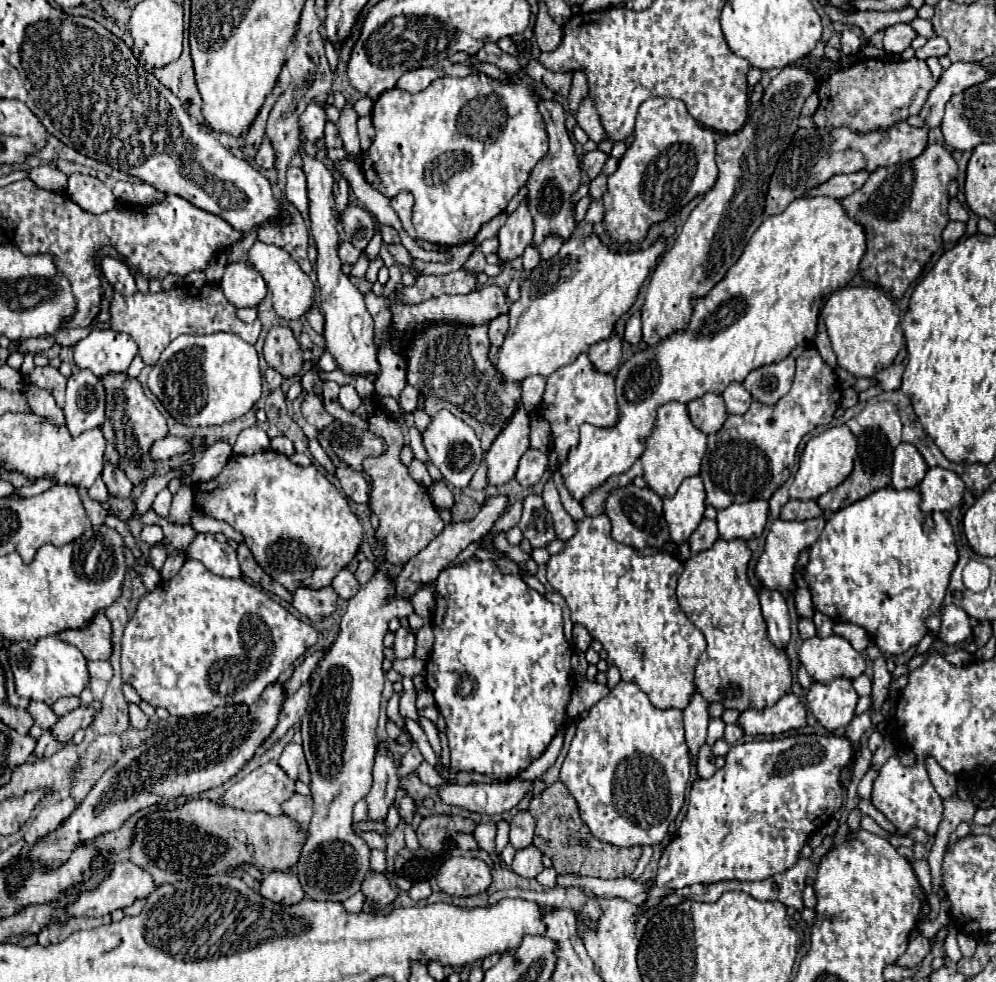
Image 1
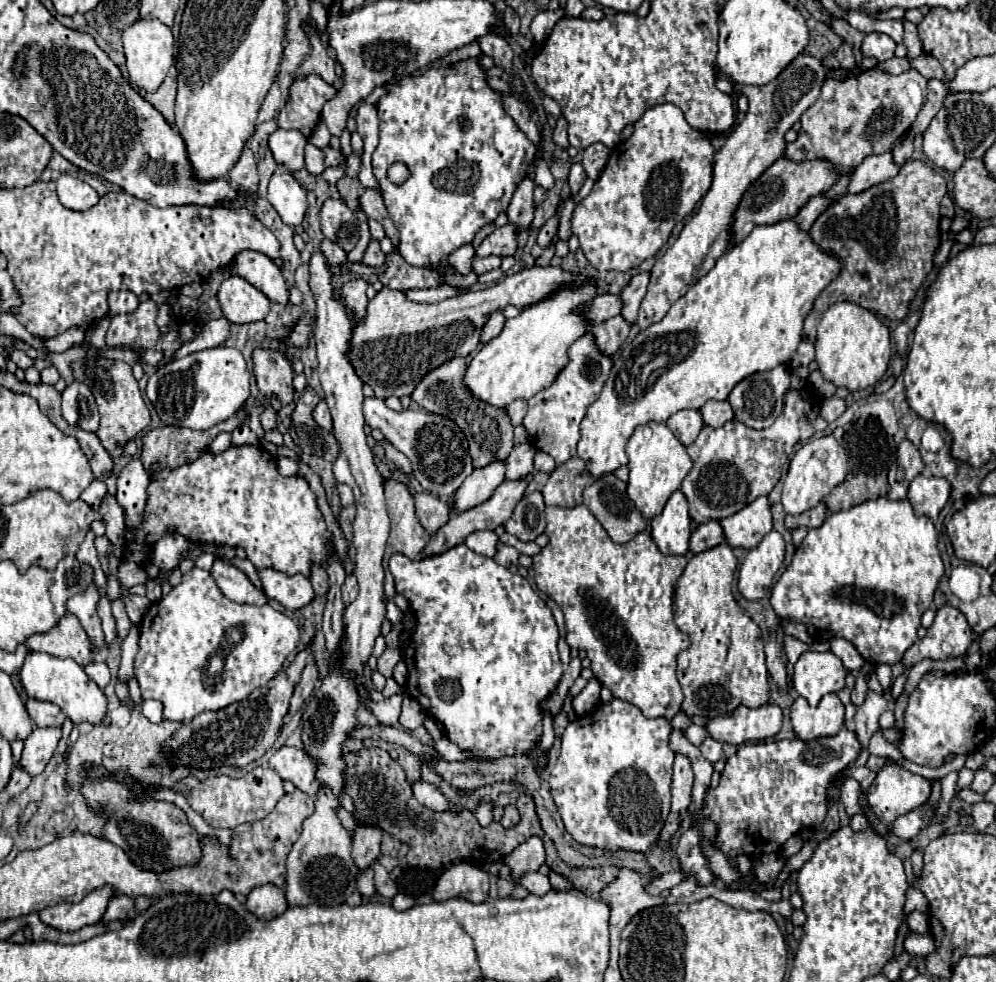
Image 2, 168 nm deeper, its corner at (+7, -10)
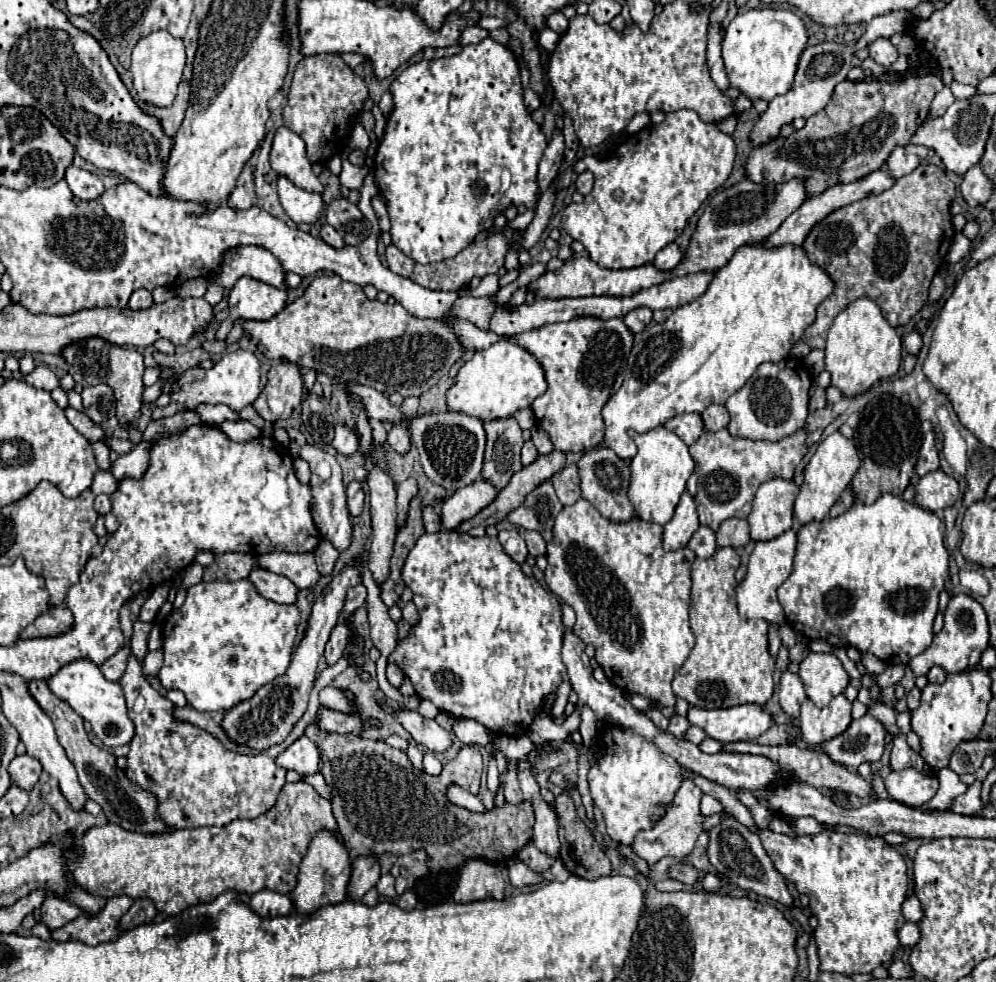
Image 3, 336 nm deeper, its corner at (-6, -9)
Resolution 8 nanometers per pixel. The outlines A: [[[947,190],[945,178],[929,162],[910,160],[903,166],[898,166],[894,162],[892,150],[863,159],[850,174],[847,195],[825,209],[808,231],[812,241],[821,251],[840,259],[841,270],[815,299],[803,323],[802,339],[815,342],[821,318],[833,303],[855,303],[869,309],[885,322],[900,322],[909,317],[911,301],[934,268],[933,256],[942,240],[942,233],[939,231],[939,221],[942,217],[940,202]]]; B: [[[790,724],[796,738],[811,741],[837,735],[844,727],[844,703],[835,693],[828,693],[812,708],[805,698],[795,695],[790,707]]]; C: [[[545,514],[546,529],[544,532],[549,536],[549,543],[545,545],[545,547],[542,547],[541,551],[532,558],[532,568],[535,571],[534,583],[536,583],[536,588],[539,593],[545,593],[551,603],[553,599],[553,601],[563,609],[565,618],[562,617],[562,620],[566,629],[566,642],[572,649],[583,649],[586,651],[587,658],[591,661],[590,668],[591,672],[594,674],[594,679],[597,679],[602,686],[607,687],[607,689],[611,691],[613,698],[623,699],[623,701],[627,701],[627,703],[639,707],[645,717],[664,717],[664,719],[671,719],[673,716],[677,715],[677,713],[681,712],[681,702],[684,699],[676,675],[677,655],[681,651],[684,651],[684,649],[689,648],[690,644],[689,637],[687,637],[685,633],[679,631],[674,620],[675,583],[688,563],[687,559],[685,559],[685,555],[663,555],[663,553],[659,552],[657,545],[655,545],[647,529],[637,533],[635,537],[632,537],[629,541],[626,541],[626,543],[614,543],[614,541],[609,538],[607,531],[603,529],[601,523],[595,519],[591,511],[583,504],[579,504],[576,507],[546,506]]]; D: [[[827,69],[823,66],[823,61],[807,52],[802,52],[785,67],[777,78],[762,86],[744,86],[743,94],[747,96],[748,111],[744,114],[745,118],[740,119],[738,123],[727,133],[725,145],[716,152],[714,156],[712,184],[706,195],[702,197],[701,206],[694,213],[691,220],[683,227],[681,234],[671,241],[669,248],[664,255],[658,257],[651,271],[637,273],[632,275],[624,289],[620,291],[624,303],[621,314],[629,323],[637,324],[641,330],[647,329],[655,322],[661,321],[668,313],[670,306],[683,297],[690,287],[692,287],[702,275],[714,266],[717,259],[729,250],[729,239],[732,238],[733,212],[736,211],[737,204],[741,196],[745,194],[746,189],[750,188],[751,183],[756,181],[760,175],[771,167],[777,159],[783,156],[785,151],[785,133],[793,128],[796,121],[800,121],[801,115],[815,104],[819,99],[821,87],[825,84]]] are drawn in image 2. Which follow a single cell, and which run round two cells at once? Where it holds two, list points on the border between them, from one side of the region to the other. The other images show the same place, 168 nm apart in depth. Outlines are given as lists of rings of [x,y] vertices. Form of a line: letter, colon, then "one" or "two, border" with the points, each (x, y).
A: two, border (900, 166), (891, 178), (859, 192), (848, 192)
B: one
C: one
D: two, border (650, 271), (646, 293), (638, 306), (636, 322)

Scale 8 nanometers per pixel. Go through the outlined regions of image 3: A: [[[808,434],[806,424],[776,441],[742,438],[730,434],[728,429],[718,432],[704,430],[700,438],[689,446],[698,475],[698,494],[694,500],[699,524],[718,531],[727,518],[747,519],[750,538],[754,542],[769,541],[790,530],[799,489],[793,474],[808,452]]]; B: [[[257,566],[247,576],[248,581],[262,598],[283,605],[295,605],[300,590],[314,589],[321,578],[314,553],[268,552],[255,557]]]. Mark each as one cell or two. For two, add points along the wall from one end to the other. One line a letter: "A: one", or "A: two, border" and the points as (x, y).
A: two, border (792, 479), (774, 477), (764, 481), (753, 495), (751, 509), (747, 518)
B: two, border (257, 566), (281, 573), (298, 591)

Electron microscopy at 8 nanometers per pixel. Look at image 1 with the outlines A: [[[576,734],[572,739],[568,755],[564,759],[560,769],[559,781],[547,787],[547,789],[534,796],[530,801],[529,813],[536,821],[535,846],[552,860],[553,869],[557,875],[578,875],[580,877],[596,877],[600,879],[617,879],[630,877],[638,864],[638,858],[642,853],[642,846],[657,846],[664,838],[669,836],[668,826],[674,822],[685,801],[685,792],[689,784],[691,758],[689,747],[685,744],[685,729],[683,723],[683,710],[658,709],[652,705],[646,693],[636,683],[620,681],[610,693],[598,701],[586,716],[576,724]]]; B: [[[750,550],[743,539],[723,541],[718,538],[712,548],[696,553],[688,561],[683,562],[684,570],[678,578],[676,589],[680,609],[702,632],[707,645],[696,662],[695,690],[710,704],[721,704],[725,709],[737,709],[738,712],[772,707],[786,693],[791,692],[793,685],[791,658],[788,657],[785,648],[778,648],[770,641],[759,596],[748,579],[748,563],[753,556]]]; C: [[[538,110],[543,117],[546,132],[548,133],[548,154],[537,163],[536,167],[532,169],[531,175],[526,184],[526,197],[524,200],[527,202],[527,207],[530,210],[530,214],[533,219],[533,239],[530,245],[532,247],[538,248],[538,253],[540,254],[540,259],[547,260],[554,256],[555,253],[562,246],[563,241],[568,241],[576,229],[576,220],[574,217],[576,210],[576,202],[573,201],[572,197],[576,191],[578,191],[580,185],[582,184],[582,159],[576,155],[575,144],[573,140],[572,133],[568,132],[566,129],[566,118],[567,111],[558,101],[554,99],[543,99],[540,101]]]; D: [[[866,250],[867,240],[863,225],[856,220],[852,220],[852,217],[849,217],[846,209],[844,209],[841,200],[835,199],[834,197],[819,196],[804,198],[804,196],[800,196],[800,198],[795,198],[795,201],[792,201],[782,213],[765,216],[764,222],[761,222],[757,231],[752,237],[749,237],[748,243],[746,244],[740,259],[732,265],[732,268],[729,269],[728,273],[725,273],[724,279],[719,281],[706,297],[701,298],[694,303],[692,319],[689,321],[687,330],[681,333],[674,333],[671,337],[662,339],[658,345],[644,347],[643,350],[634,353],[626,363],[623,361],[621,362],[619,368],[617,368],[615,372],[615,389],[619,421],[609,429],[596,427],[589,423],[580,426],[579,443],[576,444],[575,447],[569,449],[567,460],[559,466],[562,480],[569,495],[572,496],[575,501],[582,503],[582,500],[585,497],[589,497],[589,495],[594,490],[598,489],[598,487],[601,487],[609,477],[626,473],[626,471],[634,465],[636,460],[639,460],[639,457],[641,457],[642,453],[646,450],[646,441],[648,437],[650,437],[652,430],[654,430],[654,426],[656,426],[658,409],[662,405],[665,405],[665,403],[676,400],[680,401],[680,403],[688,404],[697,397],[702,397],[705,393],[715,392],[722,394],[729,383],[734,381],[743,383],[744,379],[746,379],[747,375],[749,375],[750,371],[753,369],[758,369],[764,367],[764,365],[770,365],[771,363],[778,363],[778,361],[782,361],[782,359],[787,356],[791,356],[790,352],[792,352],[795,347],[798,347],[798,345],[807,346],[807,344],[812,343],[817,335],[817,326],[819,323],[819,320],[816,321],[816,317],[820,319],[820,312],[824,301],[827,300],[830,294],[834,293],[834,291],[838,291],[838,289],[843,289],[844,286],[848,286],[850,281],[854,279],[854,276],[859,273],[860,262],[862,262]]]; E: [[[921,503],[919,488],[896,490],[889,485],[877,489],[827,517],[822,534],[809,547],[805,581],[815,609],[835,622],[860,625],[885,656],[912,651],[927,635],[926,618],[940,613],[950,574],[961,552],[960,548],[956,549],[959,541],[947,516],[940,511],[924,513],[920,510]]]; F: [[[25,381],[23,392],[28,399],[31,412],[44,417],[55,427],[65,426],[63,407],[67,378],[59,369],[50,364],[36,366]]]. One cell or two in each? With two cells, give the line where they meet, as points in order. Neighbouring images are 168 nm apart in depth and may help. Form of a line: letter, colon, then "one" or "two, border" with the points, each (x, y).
A: two, border (559, 779), (575, 800), (580, 818), (597, 839), (618, 846), (641, 846)
B: one
C: two, border (562, 241), (557, 236), (551, 235), (539, 247)
D: one
E: one
F: two, border (26, 383), (36, 384), (45, 388), (62, 408)

